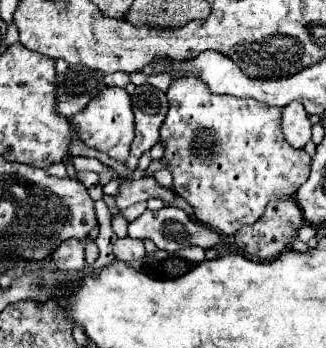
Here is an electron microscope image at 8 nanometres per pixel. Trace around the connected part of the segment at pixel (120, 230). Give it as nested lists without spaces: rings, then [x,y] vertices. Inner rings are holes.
[[[121,212],[111,218],[111,224],[113,224],[113,232],[115,232],[119,238],[125,238],[125,236],[127,236],[127,224],[129,224],[129,222],[123,218]]]

